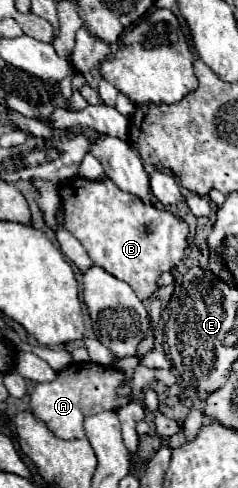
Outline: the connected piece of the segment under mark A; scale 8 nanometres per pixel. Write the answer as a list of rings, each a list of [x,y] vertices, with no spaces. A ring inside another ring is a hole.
[[[72,365],[70,369],[60,371],[58,379],[52,383],[38,383],[34,387],[34,391],[30,393],[30,411],[36,415],[36,419],[40,419],[42,423],[48,425],[48,429],[60,437],[60,439],[82,439],[84,437],[84,429],[82,429],[82,421],[88,413],[100,413],[100,411],[114,411],[118,407],[128,405],[130,401],[138,399],[144,391],[144,387],[150,387],[150,383],[154,381],[164,381],[166,385],[174,385],[176,377],[170,371],[162,371],[162,369],[146,369],[146,367],[138,367],[134,369],[132,379],[126,379],[126,375],[116,369],[116,367],[100,367],[100,365]],[[118,385],[130,385],[130,395],[128,397],[120,397],[118,395]]]

